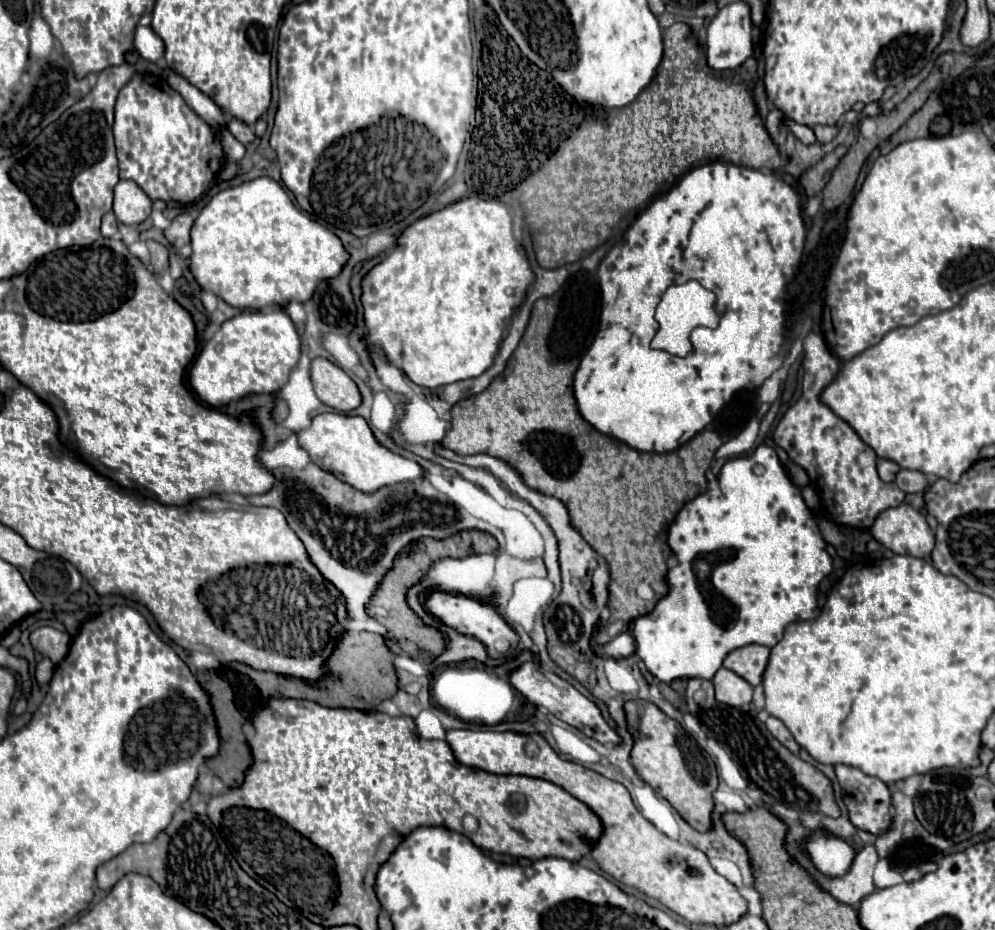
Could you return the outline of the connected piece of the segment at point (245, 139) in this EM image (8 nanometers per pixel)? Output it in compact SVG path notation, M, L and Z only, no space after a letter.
M230 118L228 124L226 124L226 128L228 128L230 134L232 134L238 142L242 142L242 144L248 144L248 142L254 142L254 140L256 140L254 130L252 130L250 126L246 126L244 122L236 120L236 118Z

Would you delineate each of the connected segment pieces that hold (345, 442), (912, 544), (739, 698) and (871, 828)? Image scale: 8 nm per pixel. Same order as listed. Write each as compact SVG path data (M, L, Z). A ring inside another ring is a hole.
M324 412L310 420L310 426L296 432L298 446L310 454L310 460L324 470L340 476L340 480L362 492L374 492L386 484L396 482L412 482L422 478L422 468L398 454L392 454L384 446L380 446L370 432L366 420L362 416L348 416L340 412Z
M900 504L880 512L870 526L870 532L894 554L928 560L934 548L934 532L930 530L926 518L910 504Z
M720 668L714 678L714 688L716 688L716 700L726 704L726 706L744 706L752 702L752 686L734 674L732 670Z
M836 766L836 776L846 792L850 820L860 830L880 834L892 820L892 794L888 786L852 766Z

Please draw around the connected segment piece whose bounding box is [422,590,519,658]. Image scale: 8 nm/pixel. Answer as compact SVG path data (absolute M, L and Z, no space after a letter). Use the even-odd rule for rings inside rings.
M430 590L424 596L422 604L434 618L438 618L450 628L456 628L458 632L462 632L462 624L464 624L464 634L473 636L484 643L492 658L508 654L519 641L518 634L506 624L504 618L496 612L496 608L486 600L476 600L476 598L462 596L462 594L448 594L442 590Z

